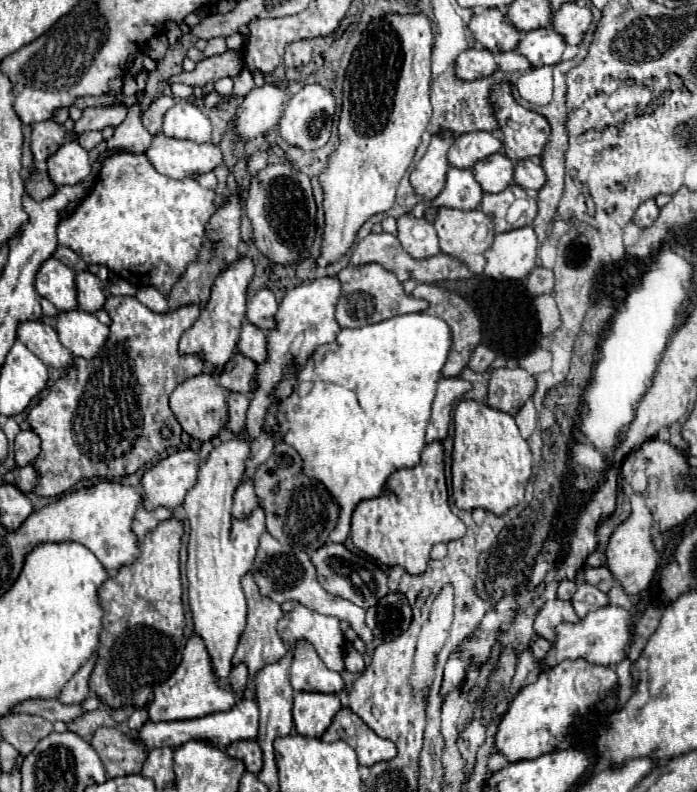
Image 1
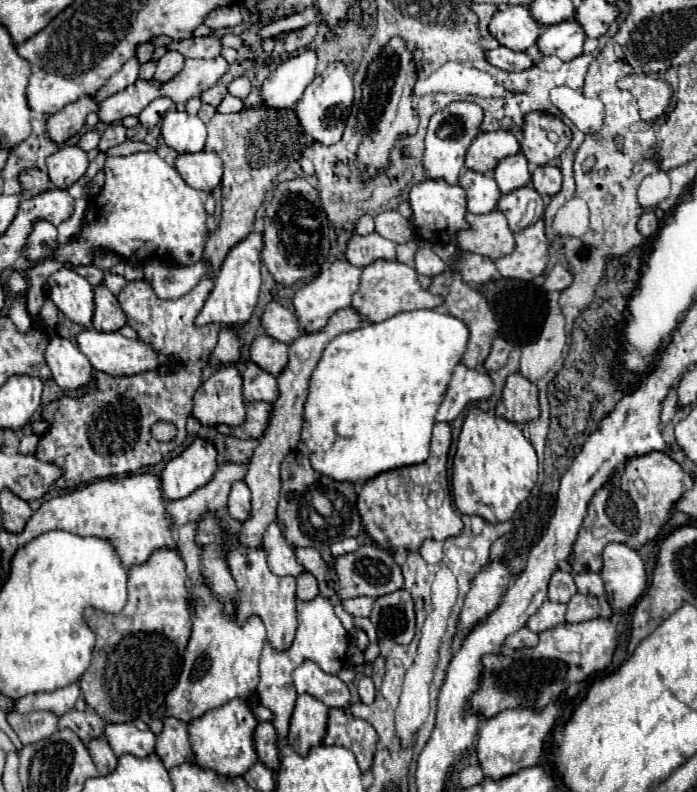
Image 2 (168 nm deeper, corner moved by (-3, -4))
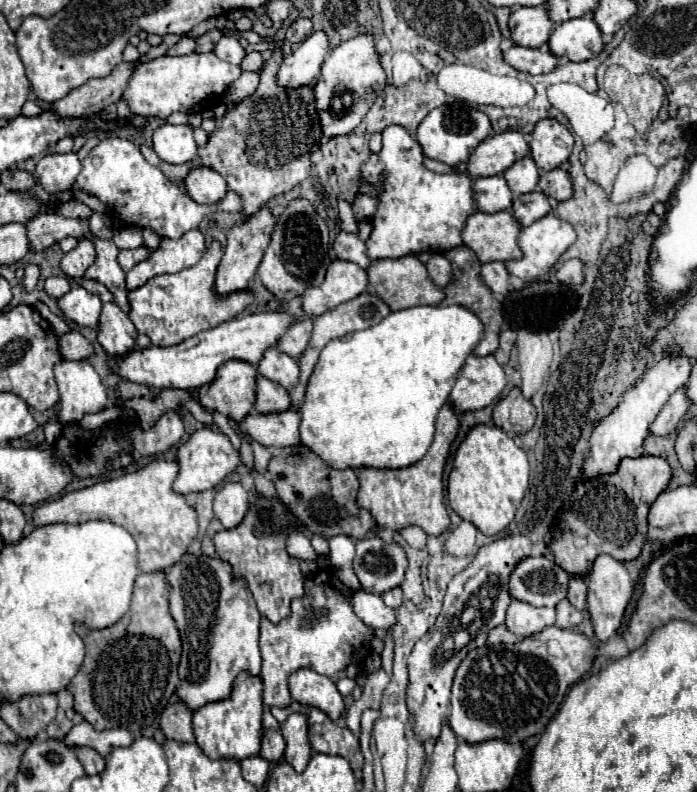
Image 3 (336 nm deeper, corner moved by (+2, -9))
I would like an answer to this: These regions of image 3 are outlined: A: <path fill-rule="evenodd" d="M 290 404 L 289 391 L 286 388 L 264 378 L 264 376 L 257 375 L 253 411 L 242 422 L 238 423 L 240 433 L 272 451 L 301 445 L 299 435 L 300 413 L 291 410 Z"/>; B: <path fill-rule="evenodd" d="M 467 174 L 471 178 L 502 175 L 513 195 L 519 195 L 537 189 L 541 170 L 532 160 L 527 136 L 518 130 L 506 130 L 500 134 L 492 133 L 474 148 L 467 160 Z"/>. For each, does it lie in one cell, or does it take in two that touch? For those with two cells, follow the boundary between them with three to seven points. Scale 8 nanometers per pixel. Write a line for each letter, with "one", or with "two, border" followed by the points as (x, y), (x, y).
A: two, border (289, 409), (272, 413), (253, 411)
B: two, border (529, 155), (516, 160), (502, 174)

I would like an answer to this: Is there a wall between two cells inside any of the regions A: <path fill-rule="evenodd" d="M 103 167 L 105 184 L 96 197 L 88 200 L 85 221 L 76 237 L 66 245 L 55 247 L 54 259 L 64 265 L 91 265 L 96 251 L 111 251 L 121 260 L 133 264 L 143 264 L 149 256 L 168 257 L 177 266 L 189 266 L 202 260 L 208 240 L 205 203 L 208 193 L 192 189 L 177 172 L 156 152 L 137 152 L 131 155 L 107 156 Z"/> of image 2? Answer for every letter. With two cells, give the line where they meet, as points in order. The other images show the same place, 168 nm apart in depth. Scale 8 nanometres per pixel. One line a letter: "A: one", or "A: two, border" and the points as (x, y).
A: one

